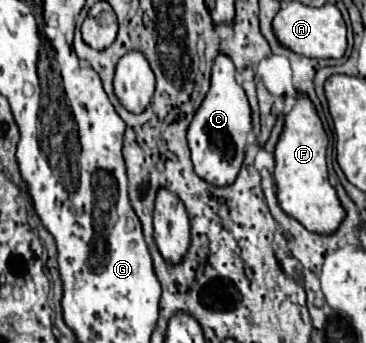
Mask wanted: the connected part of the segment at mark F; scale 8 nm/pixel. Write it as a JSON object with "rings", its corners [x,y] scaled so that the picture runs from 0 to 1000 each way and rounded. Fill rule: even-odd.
{"rings":[[[817,274],[801,321],[779,332],[779,373],[751,431],[746,519],[762,542],[757,583],[762,601],[779,612],[779,624],[806,636],[844,676],[866,676],[866,682],[910,682],[943,636],[943,606],[932,601],[915,548],[899,536],[893,461],[888,461],[893,420],[899,408],[866,338],[861,309],[844,297],[839,280]]]}

